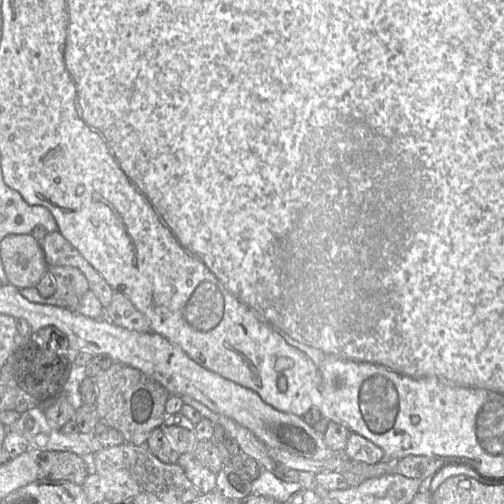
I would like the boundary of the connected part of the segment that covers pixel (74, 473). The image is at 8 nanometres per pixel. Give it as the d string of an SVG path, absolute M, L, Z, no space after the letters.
M42 451L37 455L38 479L67 480L82 485L87 467L82 457L67 451Z

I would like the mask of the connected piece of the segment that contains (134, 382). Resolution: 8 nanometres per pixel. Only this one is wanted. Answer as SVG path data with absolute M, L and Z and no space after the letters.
M112 363L94 378L94 383L99 421L118 430L126 443L146 444L152 431L166 418L165 405L171 395L168 390L140 370L122 363Z

